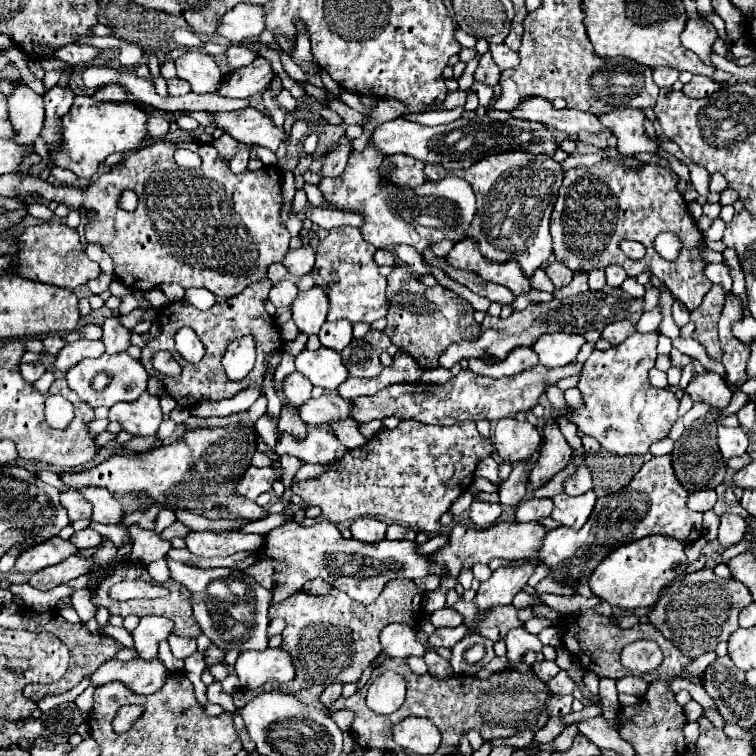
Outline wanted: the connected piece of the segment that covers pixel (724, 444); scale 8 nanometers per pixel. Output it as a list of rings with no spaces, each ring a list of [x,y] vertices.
[[[718,426],[718,448],[722,452],[722,460],[742,456],[748,446],[748,436],[744,428],[724,428]]]

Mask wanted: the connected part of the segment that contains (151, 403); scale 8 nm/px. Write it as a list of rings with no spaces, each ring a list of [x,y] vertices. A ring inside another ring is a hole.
[[[144,392],[134,402],[114,404],[110,408],[108,420],[116,420],[122,426],[122,430],[132,436],[154,436],[162,422],[158,396]]]

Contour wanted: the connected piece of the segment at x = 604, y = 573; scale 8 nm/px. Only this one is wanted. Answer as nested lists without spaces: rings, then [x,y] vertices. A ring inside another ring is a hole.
[[[646,536],[642,540],[624,544],[616,548],[610,556],[598,564],[592,572],[588,586],[592,592],[612,606],[622,608],[644,608],[652,606],[660,596],[660,590],[670,584],[676,576],[684,574],[688,568],[688,558],[684,554],[684,544],[670,536]]]

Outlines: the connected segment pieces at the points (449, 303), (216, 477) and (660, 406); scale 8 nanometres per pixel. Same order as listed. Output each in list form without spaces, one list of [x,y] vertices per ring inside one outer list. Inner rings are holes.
[[[394,266],[394,270],[388,274],[388,288],[386,288],[386,300],[390,304],[386,320],[388,326],[384,328],[384,334],[392,338],[392,344],[410,354],[420,368],[426,366],[426,370],[440,368],[440,356],[442,352],[458,342],[458,340],[478,340],[480,336],[480,324],[474,320],[472,306],[454,294],[452,290],[436,284],[434,288],[422,284],[412,270],[406,266]],[[456,316],[458,316],[458,340],[456,338]]]
[[[234,424],[224,428],[194,428],[180,436],[170,446],[154,448],[144,454],[124,454],[112,456],[106,462],[94,466],[86,472],[62,474],[62,482],[68,488],[80,486],[102,486],[116,494],[126,492],[148,492],[154,502],[166,504],[168,508],[186,508],[200,512],[208,518],[224,516],[226,512],[232,518],[258,520],[266,516],[266,510],[260,508],[254,500],[240,496],[236,492],[238,480],[250,468],[250,458],[256,452],[258,436],[250,426]]]
[[[634,332],[620,346],[608,348],[606,352],[594,350],[582,366],[577,388],[584,398],[582,410],[568,410],[568,420],[578,426],[584,434],[596,438],[608,452],[646,454],[650,444],[668,436],[678,418],[678,398],[672,392],[654,388],[648,382],[648,370],[656,362],[658,332],[640,334]]]

